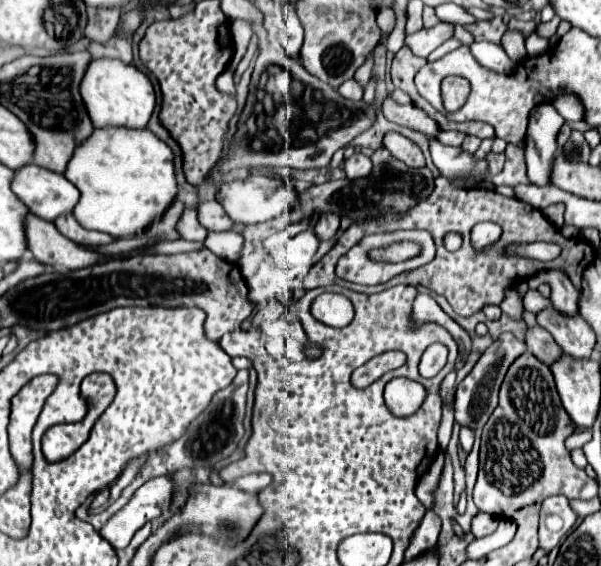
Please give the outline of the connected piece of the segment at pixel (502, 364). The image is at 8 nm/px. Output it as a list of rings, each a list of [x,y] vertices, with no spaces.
[[[501,333],[481,355],[481,359],[475,363],[473,371],[459,383],[455,393],[455,421],[459,425],[467,425],[471,429],[479,429],[487,423],[489,415],[497,407],[497,393],[503,383],[503,377],[511,363],[527,351],[525,343],[519,341],[513,333]]]

